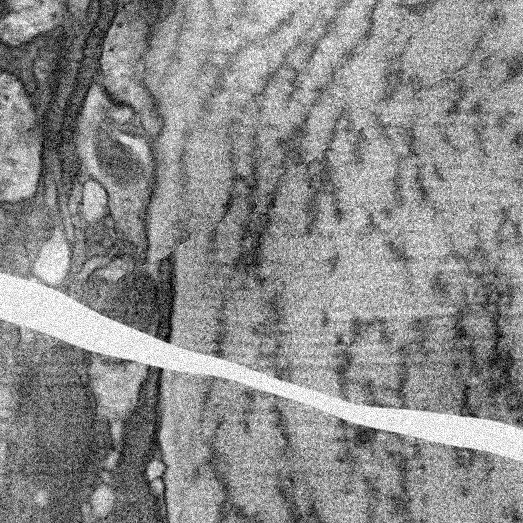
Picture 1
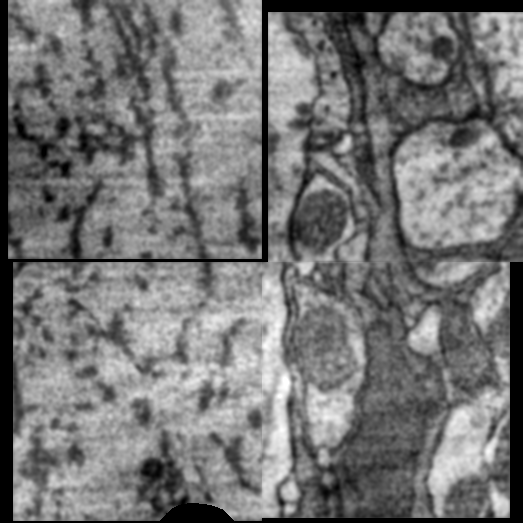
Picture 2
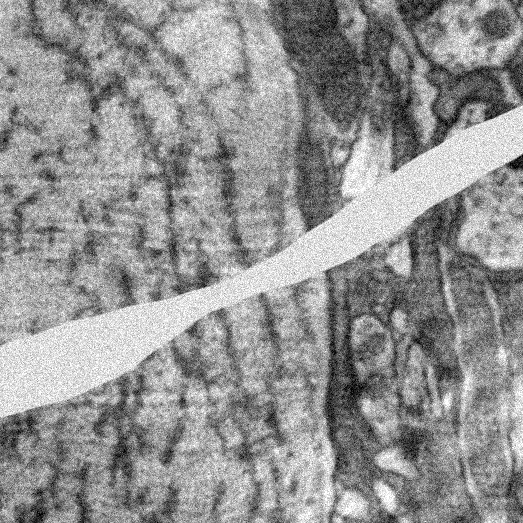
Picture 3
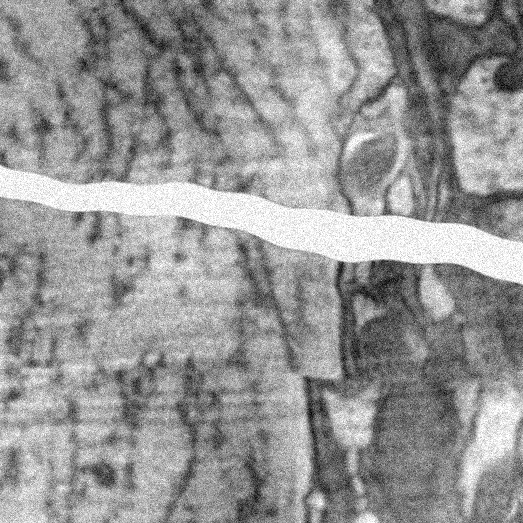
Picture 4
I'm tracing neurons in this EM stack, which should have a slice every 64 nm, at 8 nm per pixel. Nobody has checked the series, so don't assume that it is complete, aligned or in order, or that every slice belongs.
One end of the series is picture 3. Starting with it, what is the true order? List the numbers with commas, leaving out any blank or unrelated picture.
3, 1, 4, 2

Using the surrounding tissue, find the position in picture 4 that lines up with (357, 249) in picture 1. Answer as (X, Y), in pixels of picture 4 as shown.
(160, 290)

